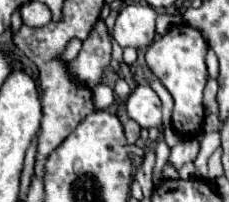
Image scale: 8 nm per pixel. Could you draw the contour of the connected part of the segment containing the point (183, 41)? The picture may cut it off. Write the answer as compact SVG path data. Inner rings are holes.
M179 24L173 26L167 34L161 34L161 38L157 38L145 54L147 66L163 82L163 86L171 92L175 100L173 126L177 132L185 136L197 136L205 118L203 108L203 88L207 82L205 52L207 52L207 40L203 38L203 34L197 28L191 28L189 24Z

